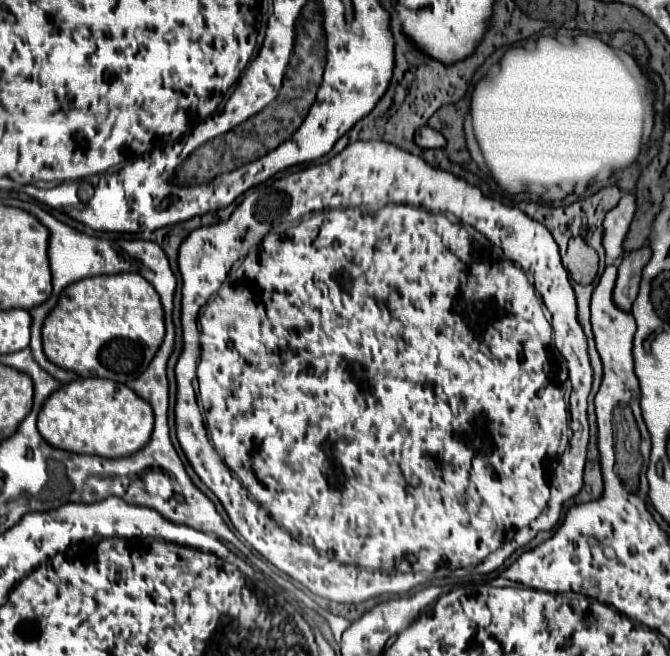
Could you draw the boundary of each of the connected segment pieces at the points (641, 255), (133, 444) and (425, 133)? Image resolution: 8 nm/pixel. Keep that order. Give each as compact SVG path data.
M643 246L635 250L635 254L627 254L627 258L623 258L623 262L617 266L619 274L613 290L613 302L619 310L631 312L631 304L637 298L637 290L641 282L641 270L649 258L651 258L651 250Z
M77 378L59 390L55 390L43 404L39 418L37 418L37 430L51 444L53 448L61 448L75 454L97 454L103 458L121 458L129 456L135 450L141 450L151 436L153 430L153 410L143 398L139 398L131 388L119 382L103 380L103 378Z
M423 126L417 136L415 136L415 144L421 146L421 148L443 148L445 146L445 138L441 132L429 128L429 126Z

